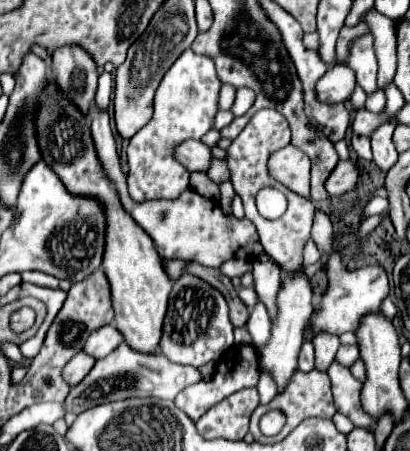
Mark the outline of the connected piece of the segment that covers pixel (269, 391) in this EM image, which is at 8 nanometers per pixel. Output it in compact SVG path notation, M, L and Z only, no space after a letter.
M261 371L261 379L259 379L257 389L259 389L259 395L261 395L261 403L263 403L263 405L267 405L267 403L277 395L275 385L271 383L271 377L269 377L267 371Z

